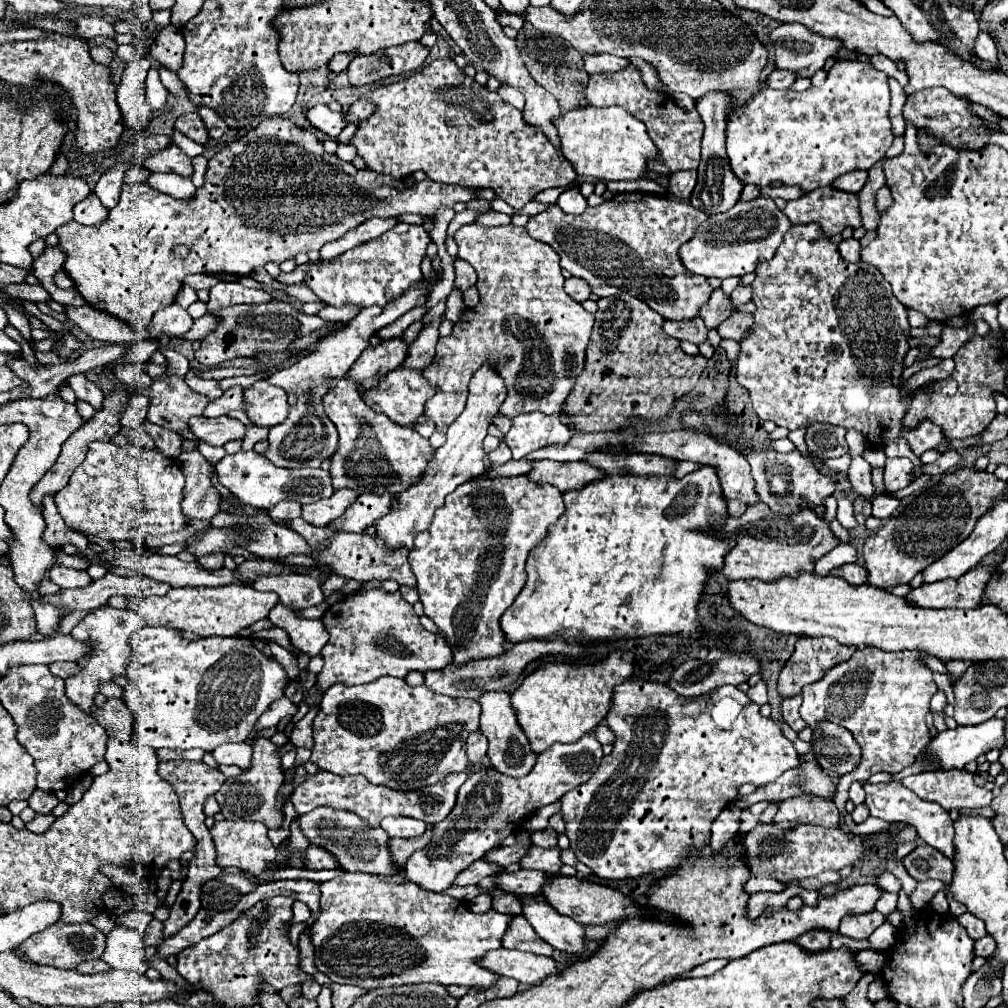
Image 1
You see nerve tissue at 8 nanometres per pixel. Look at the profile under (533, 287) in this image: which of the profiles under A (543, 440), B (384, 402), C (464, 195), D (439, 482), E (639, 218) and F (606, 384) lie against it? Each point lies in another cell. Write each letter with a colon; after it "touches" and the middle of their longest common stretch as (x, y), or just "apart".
A: touches (536, 412)
B: touches (433, 385)
C: apart
D: touches (468, 391)
E: touches (545, 243)
F: touches (583, 365)

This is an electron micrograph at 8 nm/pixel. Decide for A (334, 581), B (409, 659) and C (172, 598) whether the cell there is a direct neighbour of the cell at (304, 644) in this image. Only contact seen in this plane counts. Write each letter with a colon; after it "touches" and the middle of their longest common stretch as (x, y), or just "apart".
A: apart
B: touches (327, 633)
C: touches (271, 609)

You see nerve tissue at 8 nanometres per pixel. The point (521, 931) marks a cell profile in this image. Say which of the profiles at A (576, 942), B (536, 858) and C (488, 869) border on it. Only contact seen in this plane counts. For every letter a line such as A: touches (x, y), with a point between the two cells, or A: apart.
A: touches (537, 933)
B: apart
C: apart

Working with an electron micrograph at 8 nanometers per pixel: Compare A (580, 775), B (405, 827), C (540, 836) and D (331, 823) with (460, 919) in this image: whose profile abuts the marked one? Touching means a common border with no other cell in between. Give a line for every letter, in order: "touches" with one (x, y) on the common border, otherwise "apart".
A: touches (423, 889)
B: apart
C: apart
D: touches (359, 872)

